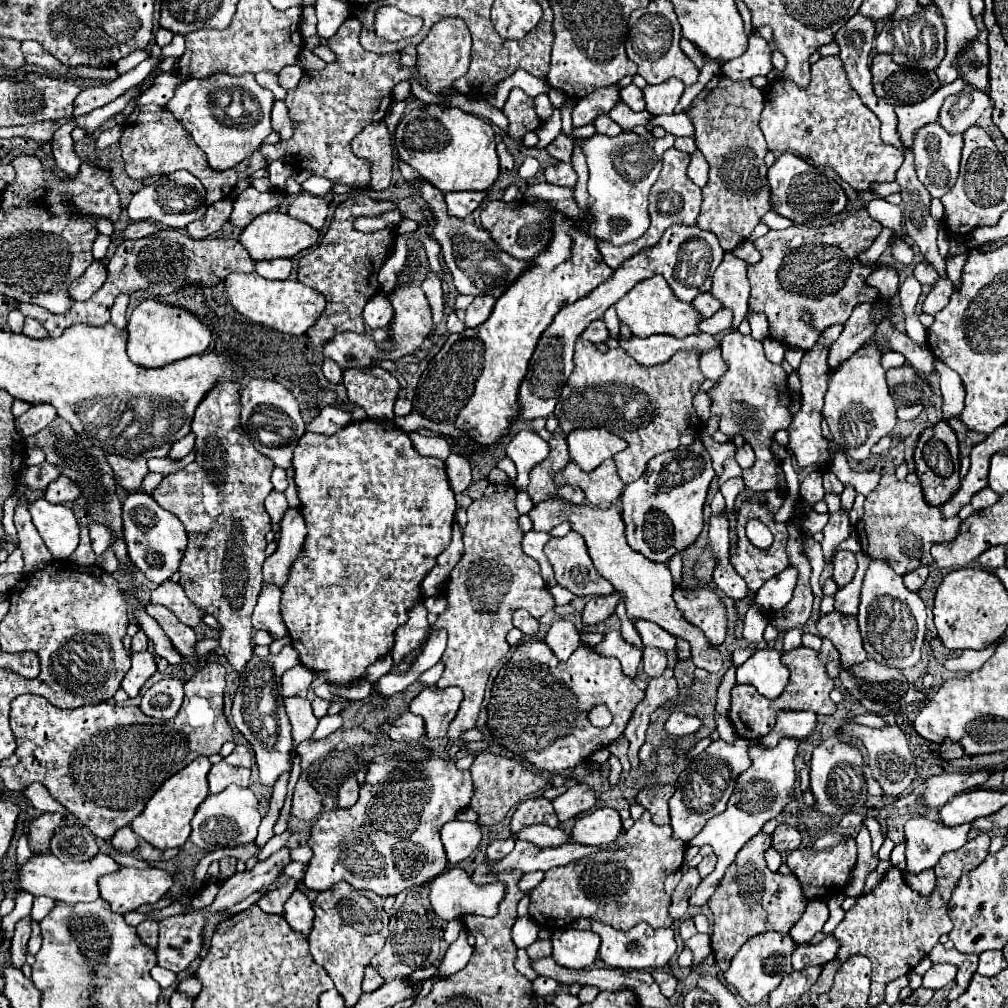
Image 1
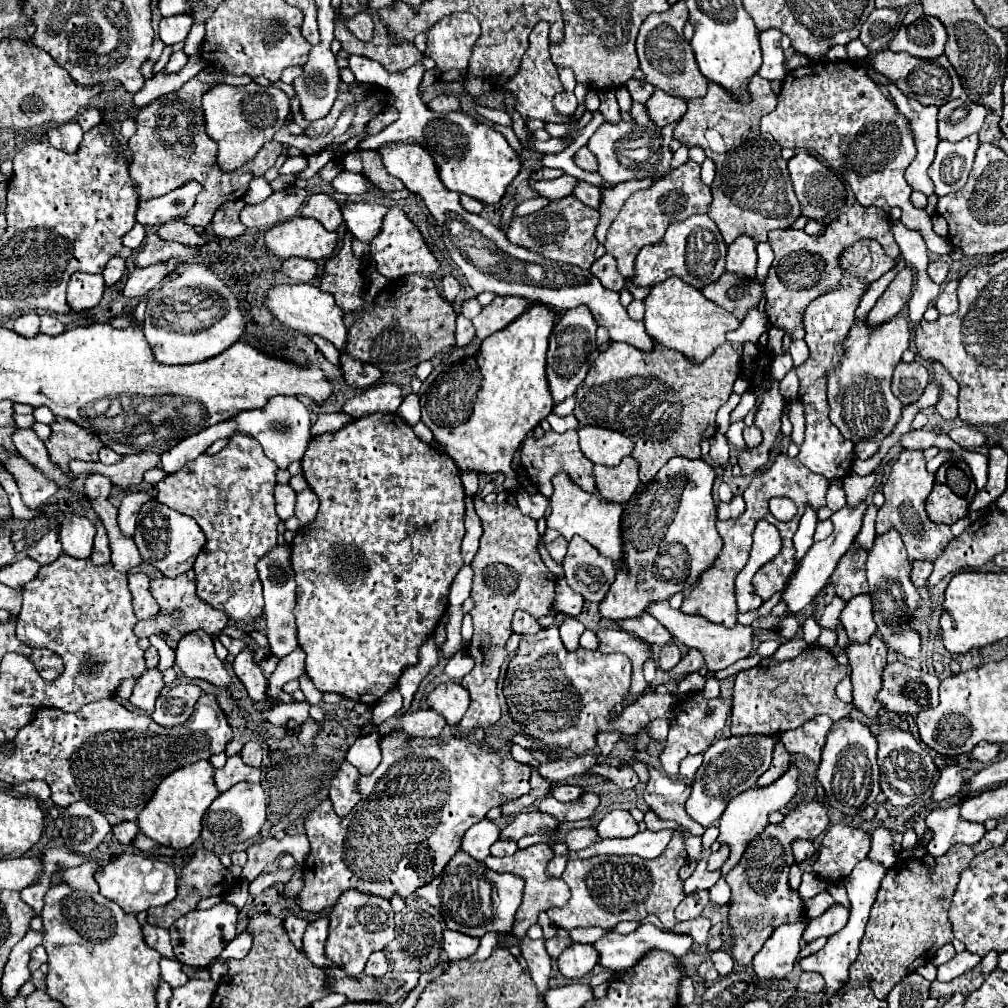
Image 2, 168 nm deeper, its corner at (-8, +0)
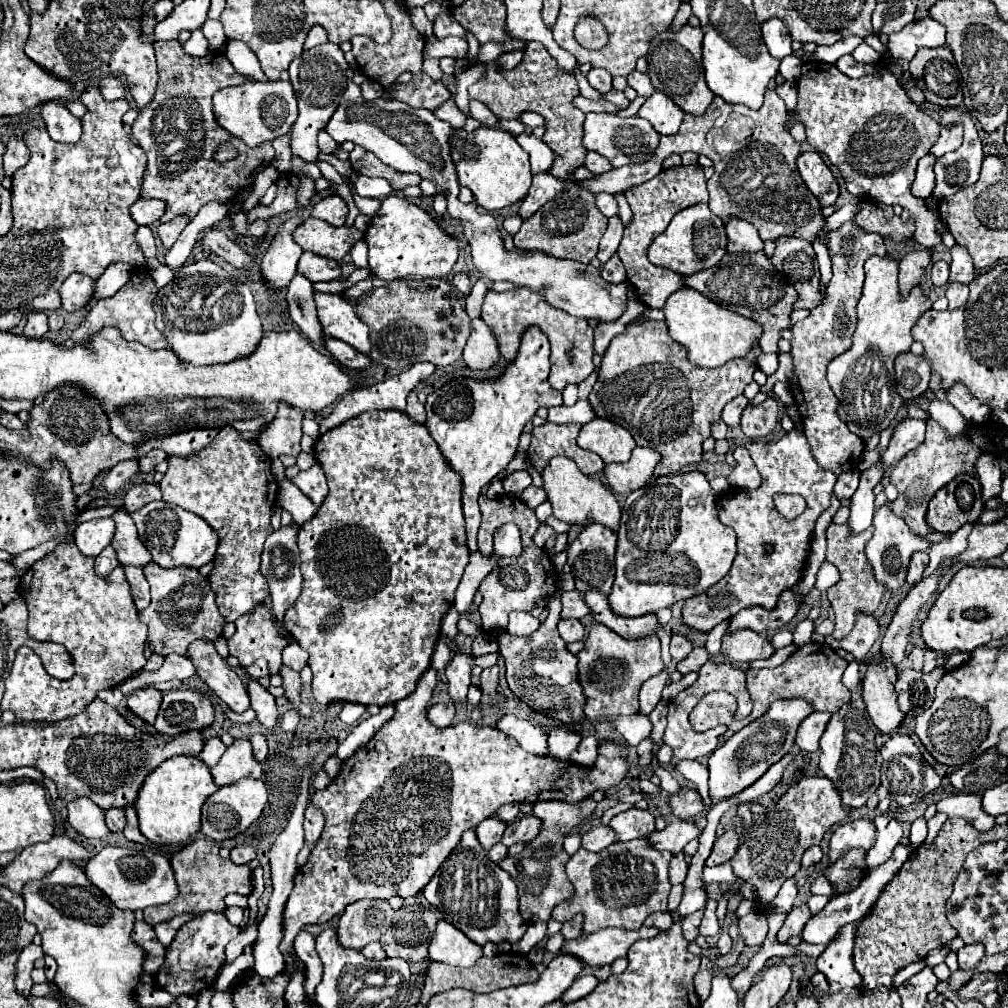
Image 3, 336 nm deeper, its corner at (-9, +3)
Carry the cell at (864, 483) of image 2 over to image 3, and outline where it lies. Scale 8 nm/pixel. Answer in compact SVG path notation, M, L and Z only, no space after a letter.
M911 417L897 423L891 443L881 457L883 469L897 463L907 451L919 447L919 443L925 439L925 423L927 423L925 419L911 419Z

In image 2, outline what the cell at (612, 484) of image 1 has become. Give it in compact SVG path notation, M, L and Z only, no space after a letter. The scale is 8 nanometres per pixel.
M626 456L618 466L594 466L592 474L598 492L608 502L626 504L640 484L638 464L630 456Z

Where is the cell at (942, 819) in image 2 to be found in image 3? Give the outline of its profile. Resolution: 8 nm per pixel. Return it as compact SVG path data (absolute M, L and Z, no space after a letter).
M959 793L937 803L937 811L947 813L949 817L965 817L977 831L989 831L995 825L995 817L987 815L981 807L981 797L973 793Z

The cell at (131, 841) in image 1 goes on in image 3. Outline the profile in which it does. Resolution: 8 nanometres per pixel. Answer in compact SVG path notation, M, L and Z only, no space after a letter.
M117 807L107 809L105 811L105 823L107 823L109 831L121 833L123 827L125 827L125 813L123 813L123 809L117 809Z

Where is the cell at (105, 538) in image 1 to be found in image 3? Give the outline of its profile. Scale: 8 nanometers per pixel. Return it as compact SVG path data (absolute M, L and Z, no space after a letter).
M139 483L133 485L127 495L125 495L125 507L127 511L135 511L151 501L159 501L161 499L161 489L157 483Z

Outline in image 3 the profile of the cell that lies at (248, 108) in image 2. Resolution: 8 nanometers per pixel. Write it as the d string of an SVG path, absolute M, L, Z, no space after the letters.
M249 81L245 85L237 87L225 87L213 95L213 111L217 117L217 123L239 137L245 145L257 147L259 143L273 141L275 137L287 135L289 127L297 119L297 99L293 93L291 83L261 83L261 81Z

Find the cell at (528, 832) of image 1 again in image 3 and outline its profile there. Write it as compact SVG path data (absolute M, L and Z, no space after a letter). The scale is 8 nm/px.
M593 827L591 831L587 831L583 835L583 847L593 853L603 851L605 847L609 847L615 841L617 841L617 833L611 827Z

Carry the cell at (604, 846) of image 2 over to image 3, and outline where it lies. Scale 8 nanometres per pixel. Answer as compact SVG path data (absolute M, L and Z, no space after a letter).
M671 821L663 831L655 831L655 835L649 839L659 851L667 849L671 853L679 853L691 839L697 839L699 835L701 829L693 821Z

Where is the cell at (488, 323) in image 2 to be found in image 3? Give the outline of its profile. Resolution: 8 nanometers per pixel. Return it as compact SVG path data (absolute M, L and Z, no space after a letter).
M519 287L515 291L505 291L505 293L487 291L483 309L481 309L481 319L489 323L489 327L493 327L501 343L501 355L505 357L505 361L517 355L521 337L527 331L527 327L539 327L551 341L553 375L549 375L549 383L553 389L563 391L569 383L581 383L595 369L593 367L593 329L589 327L587 319L571 317L567 311L549 305L543 295L539 295L537 291L531 291L529 287Z

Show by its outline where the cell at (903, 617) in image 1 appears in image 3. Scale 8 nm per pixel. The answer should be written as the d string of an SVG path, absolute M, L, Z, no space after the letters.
M885 503L883 507L879 507L879 509L875 511L873 527L875 527L875 531L873 531L873 537L869 539L869 543L867 543L867 547L865 547L865 553L867 553L873 569L875 569L877 581L881 581L891 593L895 593L895 591L905 583L907 565L909 565L909 559L911 559L911 555L913 555L915 551L927 551L935 542L938 543L951 537L951 534L931 532L923 539L919 533L911 531L911 529L907 527L907 523L905 523L899 515L895 515L895 513L891 511L889 503Z

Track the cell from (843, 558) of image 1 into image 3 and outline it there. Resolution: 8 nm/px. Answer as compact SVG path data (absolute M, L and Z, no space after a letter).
M831 523L827 529L825 561L833 563L841 573L839 583L835 583L833 587L827 589L829 601L831 601L831 607L835 613L835 631L833 631L835 639L843 639L855 627L855 619L859 613L873 615L885 595L885 585L875 579L873 567L871 567L869 559L865 557L865 545L871 539L871 533L873 533L873 527L859 535L851 535L846 524L839 525L837 523Z

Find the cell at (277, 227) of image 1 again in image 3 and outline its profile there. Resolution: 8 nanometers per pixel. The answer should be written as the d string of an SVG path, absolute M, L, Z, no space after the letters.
M315 217L305 219L305 223L297 227L293 235L295 243L299 243L303 251L311 251L327 259L343 259L351 247L363 239L363 233L355 227L333 227Z

